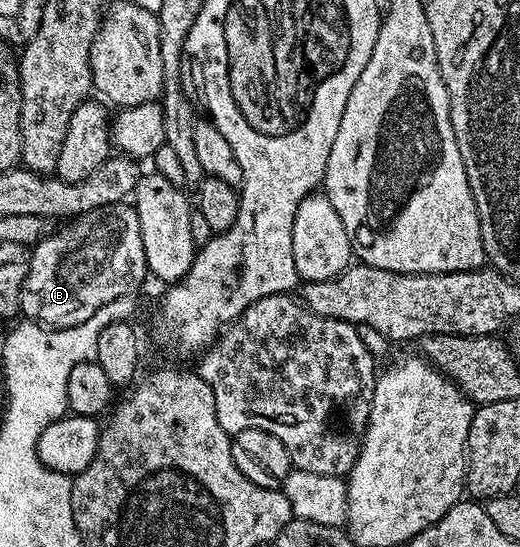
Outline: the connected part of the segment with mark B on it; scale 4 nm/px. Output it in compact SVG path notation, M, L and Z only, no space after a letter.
M131 202L112 203L89 215L79 216L65 227L68 227L65 231L57 230L51 237L31 248L26 281L20 294L23 318L53 329L82 325L82 321L86 321L86 317L94 317L102 305L110 305L110 301L118 297L133 294L137 290L135 287L150 275L143 251L138 213Z

